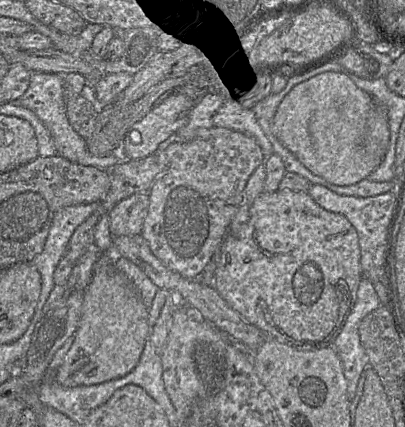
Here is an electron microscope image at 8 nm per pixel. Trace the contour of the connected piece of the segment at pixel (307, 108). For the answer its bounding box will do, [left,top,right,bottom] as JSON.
[272,71,389,186]

